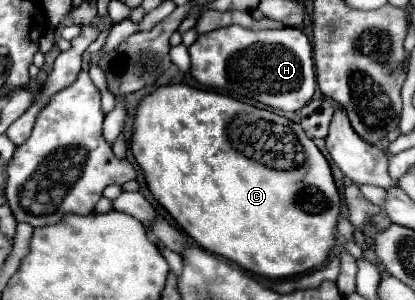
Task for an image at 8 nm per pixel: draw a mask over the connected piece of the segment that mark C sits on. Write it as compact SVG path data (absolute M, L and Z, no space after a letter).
M166 84L166 86L158 86L152 94L144 96L138 102L134 124L132 124L130 150L134 154L136 164L144 172L146 186L148 186L150 194L154 196L154 200L160 206L164 206L168 210L168 214L180 224L180 228L190 238L194 238L196 244L202 246L204 250L218 254L218 256L224 256L224 258L240 264L244 270L258 274L258 276L264 276L264 278L272 278L272 280L298 276L302 272L310 272L314 268L320 268L326 262L326 256L328 256L330 248L334 246L334 238L336 238L334 226L336 226L336 220L340 214L340 196L338 196L338 188L334 184L334 178L332 178L332 172L330 172L326 158L320 154L320 150L312 142L312 138L308 138L306 132L302 132L302 126L298 122L292 122L280 114L266 110L266 108L258 108L258 106L240 102L240 100L226 96L226 94L206 92L200 88L192 88L188 84Z

